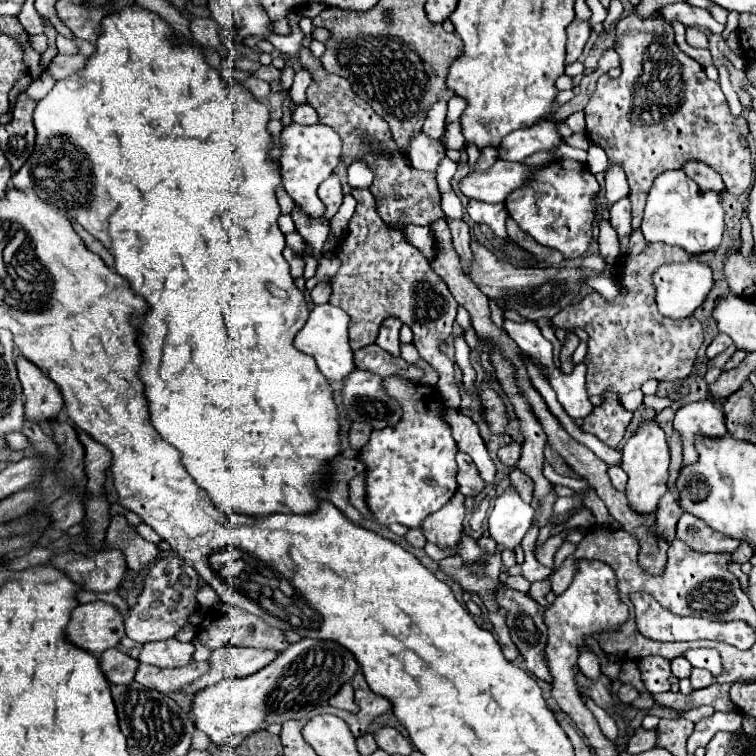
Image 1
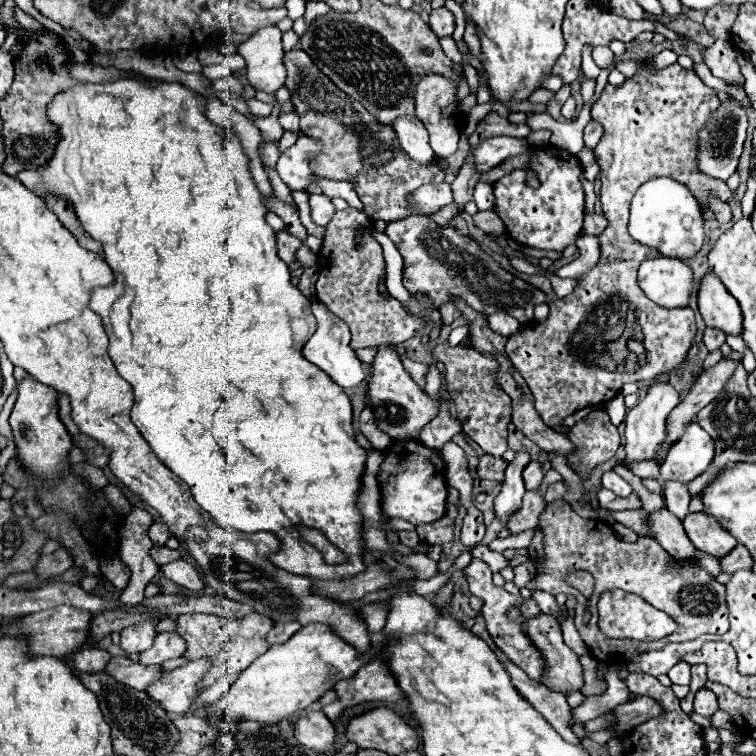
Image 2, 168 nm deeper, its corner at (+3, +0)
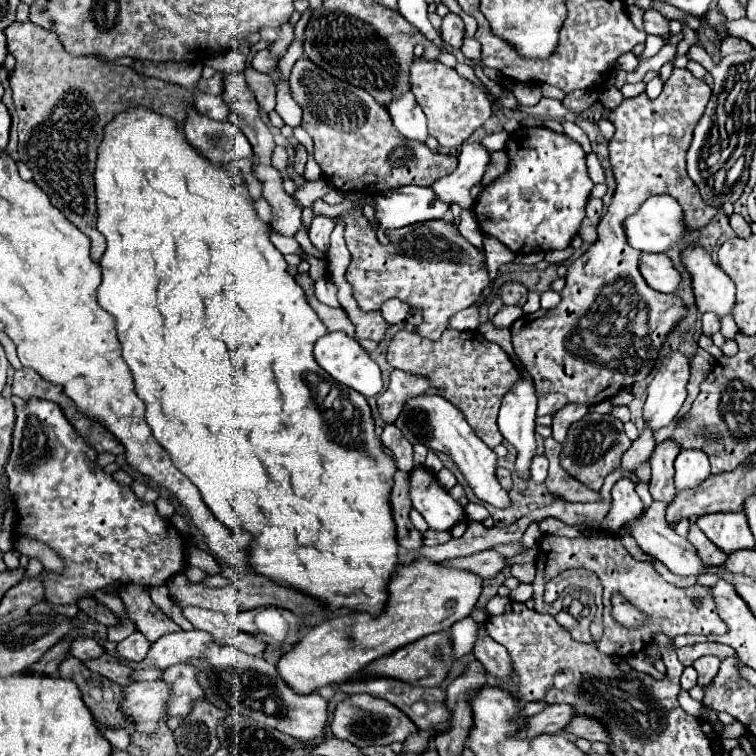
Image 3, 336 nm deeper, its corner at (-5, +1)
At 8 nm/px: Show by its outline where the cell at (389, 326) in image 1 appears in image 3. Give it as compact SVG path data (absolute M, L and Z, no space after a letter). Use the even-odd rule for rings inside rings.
M418 395L412 397L406 405L400 417L396 419L396 427L404 433L404 437L410 443L422 443L432 451L440 451L452 457L452 461L458 465L462 475L466 477L468 485L472 487L474 495L480 501L490 503L496 509L506 509L512 505L508 491L504 491L496 479L496 467L498 467L498 457L492 449L488 449L472 431L472 427L466 423L464 415L448 403L440 395Z

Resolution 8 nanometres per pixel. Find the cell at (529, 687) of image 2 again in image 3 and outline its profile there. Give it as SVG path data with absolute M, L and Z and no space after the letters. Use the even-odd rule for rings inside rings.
M478 623L478 639L474 643L472 653L474 653L476 659L480 659L484 663L484 667L488 667L490 675L494 675L494 677L512 675L508 651L502 645L494 643L494 639L488 637L488 633L486 633L482 623Z

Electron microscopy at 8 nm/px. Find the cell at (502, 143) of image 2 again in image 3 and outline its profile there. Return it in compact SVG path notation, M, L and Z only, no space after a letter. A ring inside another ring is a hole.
M466 143L462 145L458 155L458 167L454 173L436 179L430 189L434 195L446 203L446 205L460 205L462 209L470 209L474 205L474 199L470 195L470 189L480 183L484 169L488 165L490 153L480 143ZM464 149L464 153L462 153Z

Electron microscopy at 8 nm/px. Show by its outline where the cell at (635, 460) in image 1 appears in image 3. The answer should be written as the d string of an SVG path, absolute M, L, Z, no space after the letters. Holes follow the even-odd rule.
M672 351L662 359L658 373L648 385L644 403L644 421L652 431L668 425L686 399L686 383L690 379L690 363L680 351Z

